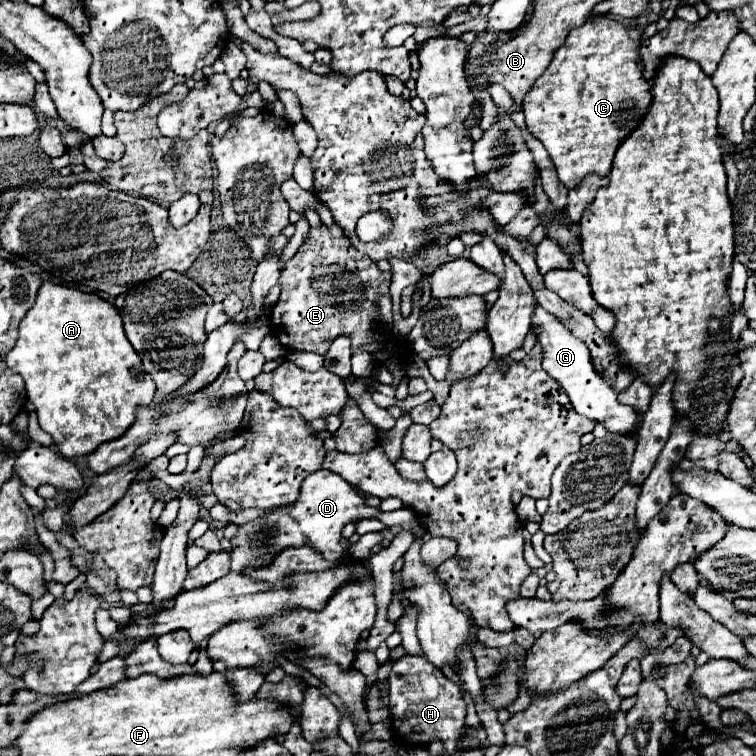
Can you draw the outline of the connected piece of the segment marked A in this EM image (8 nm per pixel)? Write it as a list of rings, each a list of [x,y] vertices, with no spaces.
[[[52,282],[42,284],[34,308],[20,322],[18,342],[8,352],[6,364],[24,378],[28,400],[36,406],[40,426],[54,438],[64,458],[90,454],[100,444],[120,438],[136,422],[136,408],[150,406],[156,394],[154,380],[142,370],[142,360],[124,334],[120,312],[96,294]]]

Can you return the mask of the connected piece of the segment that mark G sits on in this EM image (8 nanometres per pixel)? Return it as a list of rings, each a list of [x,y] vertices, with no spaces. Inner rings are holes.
[[[544,308],[534,310],[532,328],[542,346],[542,366],[566,390],[576,412],[586,416],[588,420],[600,422],[612,434],[622,434],[622,436],[636,434],[638,432],[636,412],[632,412],[632,408],[622,406],[616,400],[616,392],[612,392],[612,388],[608,388],[608,382],[592,366],[588,346],[582,340],[578,340],[576,336],[572,336],[572,332],[568,332],[568,328],[556,316],[552,316],[550,312],[544,312]]]

